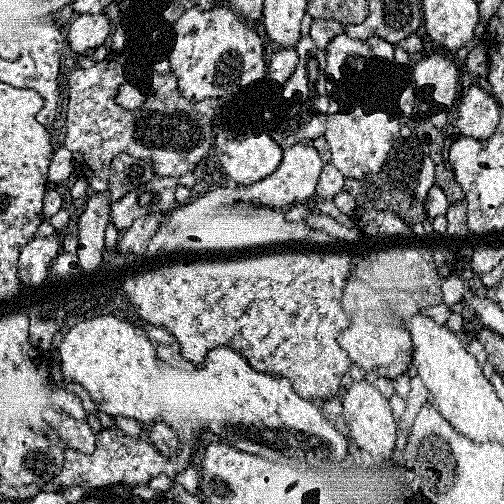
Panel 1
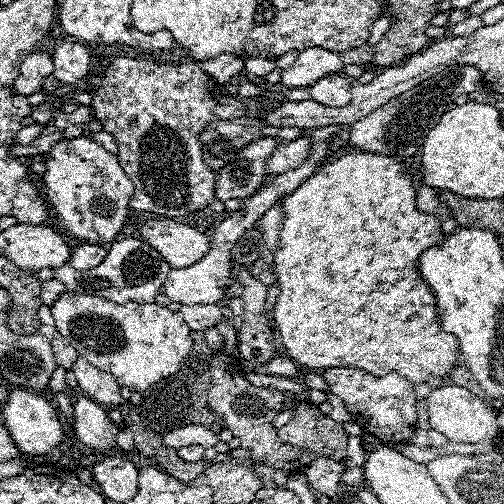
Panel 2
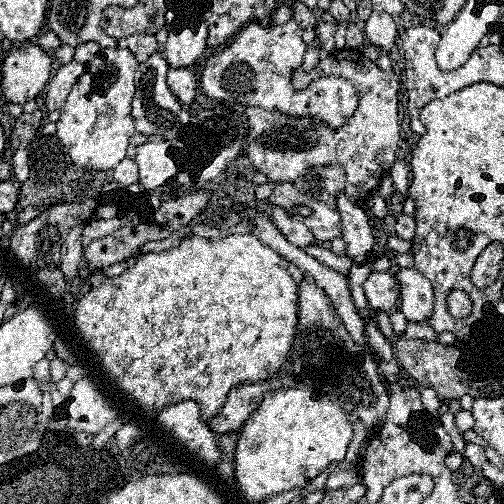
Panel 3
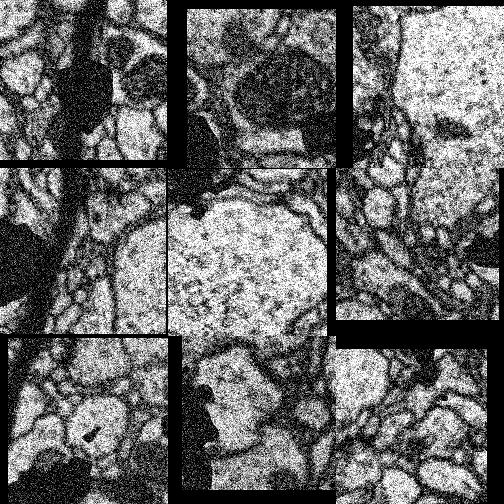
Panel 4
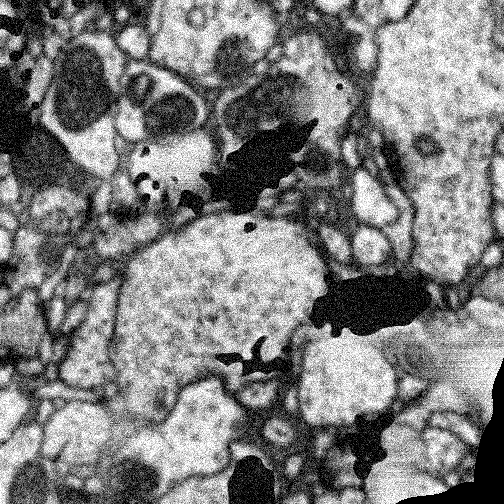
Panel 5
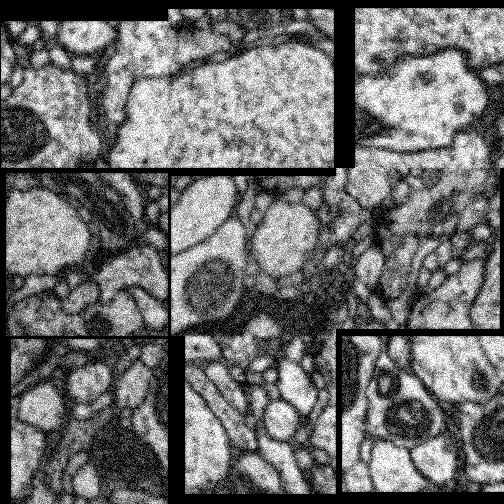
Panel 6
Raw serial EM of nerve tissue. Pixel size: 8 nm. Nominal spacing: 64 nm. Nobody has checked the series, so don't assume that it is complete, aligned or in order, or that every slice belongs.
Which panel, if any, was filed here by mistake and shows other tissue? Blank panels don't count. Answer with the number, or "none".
none

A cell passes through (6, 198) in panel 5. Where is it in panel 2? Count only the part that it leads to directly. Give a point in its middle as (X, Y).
(195, 434)

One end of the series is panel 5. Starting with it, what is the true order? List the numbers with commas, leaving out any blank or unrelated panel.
5, 4, 6, 2, 1, 3

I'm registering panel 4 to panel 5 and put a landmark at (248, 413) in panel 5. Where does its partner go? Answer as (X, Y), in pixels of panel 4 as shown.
(273, 390)

